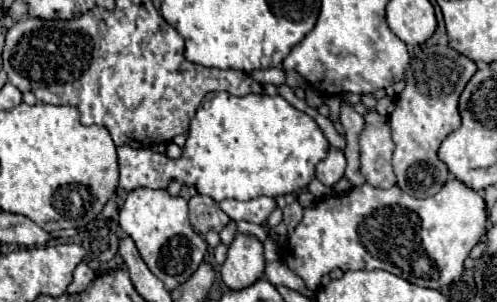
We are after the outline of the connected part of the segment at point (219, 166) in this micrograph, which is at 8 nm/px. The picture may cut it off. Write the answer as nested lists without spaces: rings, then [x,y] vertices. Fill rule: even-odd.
[[[211,92],[203,98],[191,120],[181,158],[171,160],[151,148],[117,148],[121,170],[119,188],[125,192],[135,188],[165,190],[171,180],[177,180],[179,184],[195,186],[199,194],[215,202],[225,198],[275,198],[305,188],[315,176],[315,164],[327,156],[327,148],[329,142],[319,126],[281,96],[233,96],[229,92]]]

